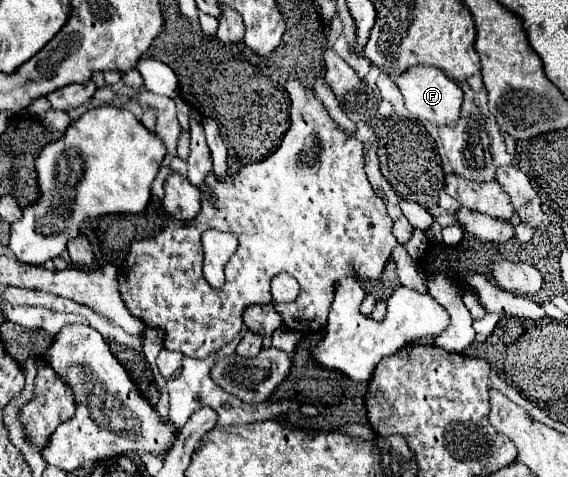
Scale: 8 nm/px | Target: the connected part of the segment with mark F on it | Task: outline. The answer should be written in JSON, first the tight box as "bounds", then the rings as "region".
{"bounds":[397,66,463,126],"region":[[[413,66],[405,70],[401,76],[397,76],[397,86],[405,98],[407,110],[417,116],[419,120],[429,120],[437,126],[447,126],[455,124],[459,118],[461,102],[463,102],[463,92],[457,86],[457,82],[449,80],[449,76],[443,70],[429,68],[429,66]]]}

